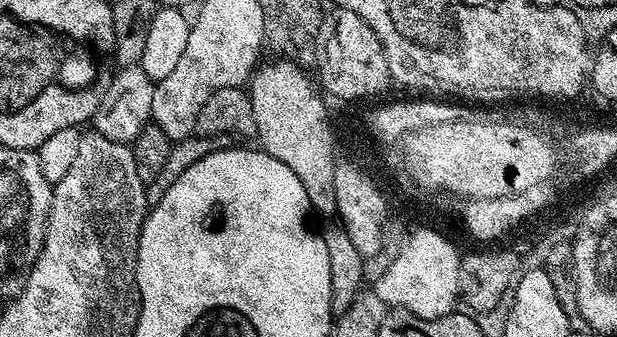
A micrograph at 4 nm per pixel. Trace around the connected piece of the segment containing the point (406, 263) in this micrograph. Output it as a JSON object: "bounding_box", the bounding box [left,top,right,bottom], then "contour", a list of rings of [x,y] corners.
{"bounding_box":[375,228,462,320],"contour":[[[417,228],[408,233],[395,262],[375,285],[377,297],[390,309],[410,312],[419,318],[434,320],[458,307],[461,295],[462,253],[441,232]]]}

